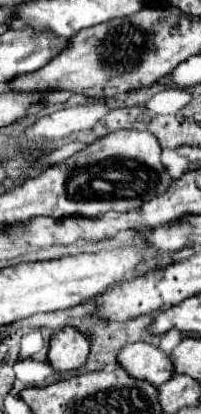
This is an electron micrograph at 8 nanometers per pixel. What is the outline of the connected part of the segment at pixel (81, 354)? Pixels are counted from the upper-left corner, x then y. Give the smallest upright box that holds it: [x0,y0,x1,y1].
[47,327,91,371]

